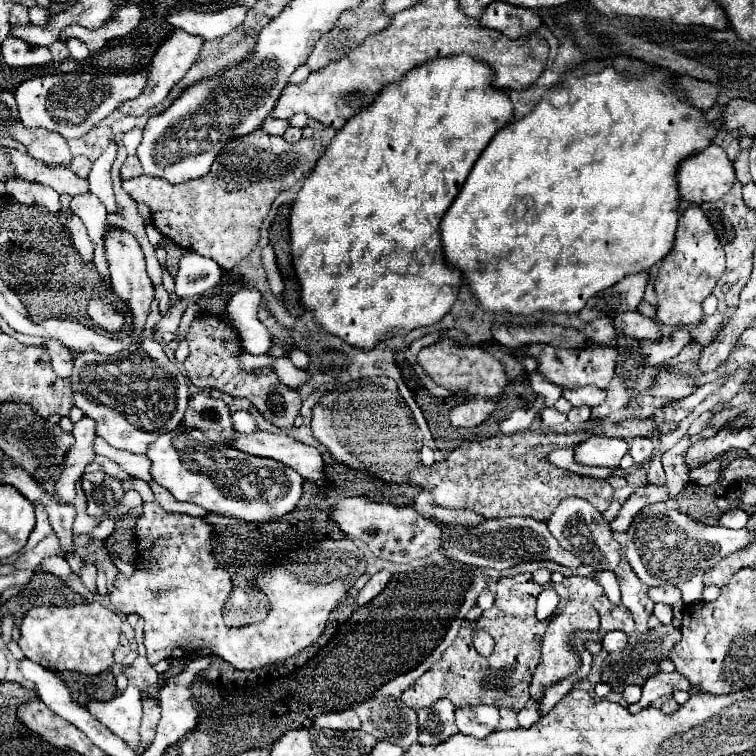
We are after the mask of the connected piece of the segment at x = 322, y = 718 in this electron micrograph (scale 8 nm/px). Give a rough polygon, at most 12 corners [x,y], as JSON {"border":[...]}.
{"border":[[354,710],[320,714],[316,728],[356,730],[360,720]]}

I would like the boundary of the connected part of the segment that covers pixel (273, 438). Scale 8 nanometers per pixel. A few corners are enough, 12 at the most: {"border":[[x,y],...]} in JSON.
{"border":[[284,432],[238,434],[234,448],[274,458],[326,486],[322,454]]}

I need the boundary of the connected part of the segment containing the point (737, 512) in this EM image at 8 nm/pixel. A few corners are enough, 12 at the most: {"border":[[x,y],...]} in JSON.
{"border":[[742,508],[724,512],[720,522],[726,528],[744,528],[748,514]]}

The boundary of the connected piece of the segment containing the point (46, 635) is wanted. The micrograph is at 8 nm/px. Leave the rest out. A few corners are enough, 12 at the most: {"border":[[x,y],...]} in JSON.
{"border":[[98,602],[32,606],[24,656],[86,676],[114,664],[122,618]]}

